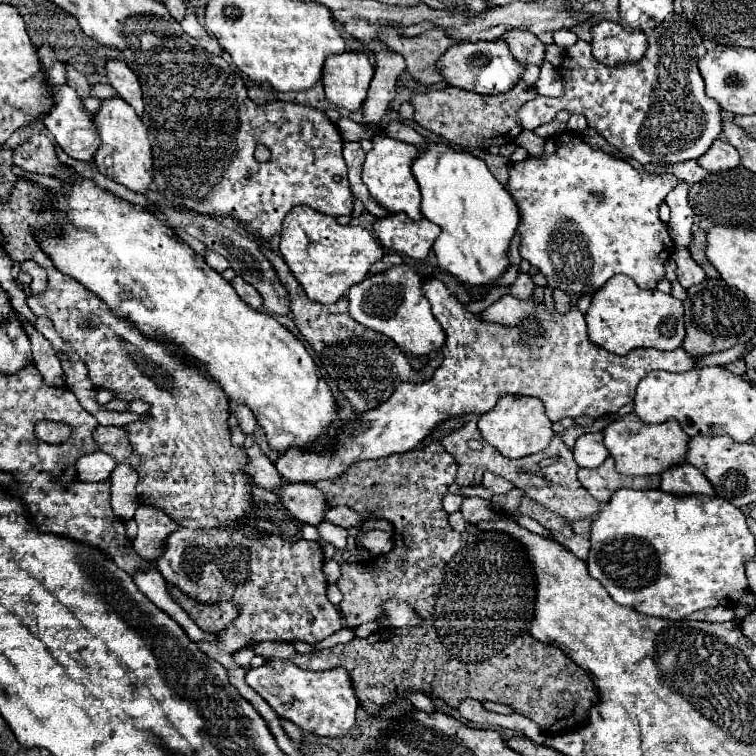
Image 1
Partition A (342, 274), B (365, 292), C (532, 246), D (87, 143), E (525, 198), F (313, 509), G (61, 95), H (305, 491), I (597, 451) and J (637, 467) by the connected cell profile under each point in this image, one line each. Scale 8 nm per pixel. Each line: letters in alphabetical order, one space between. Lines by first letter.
A
B
C E
D G
F H
I
J

